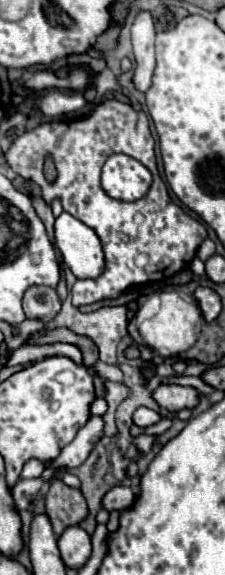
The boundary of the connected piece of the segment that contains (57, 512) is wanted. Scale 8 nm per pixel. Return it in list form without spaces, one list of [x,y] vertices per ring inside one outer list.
[[[61,480],[53,482],[45,496],[45,512],[51,520],[55,534],[59,536],[67,526],[79,524],[87,516],[87,504],[81,490],[69,488]]]

